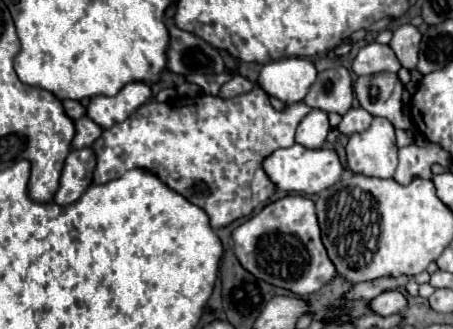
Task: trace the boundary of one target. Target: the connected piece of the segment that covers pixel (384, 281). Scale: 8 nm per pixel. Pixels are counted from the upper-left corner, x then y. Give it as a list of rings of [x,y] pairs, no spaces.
[[[401,275],[401,277],[379,277],[379,279],[373,279],[373,281],[357,283],[347,293],[345,299],[349,299],[349,301],[353,301],[353,299],[373,299],[373,297],[377,297],[383,291],[405,287],[407,281],[409,281],[409,277],[407,275]]]

